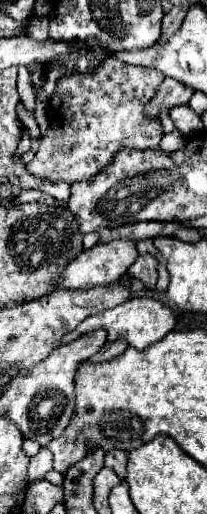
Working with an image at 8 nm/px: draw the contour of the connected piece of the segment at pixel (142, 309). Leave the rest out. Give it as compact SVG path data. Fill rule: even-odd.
M133 297L133 299L127 299L125 303L109 309L109 311L101 311L101 313L95 313L95 315L87 317L85 321L81 321L77 325L75 331L67 333L61 343L69 343L69 341L73 341L73 339L77 339L77 337L81 337L85 333L91 333L91 331L103 327L107 331L109 341L125 339L131 347L145 349L147 345L153 345L153 343L161 341L169 331L173 331L175 325L177 325L177 315L167 305L163 305L161 301L149 299L149 297Z

